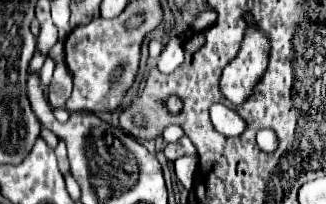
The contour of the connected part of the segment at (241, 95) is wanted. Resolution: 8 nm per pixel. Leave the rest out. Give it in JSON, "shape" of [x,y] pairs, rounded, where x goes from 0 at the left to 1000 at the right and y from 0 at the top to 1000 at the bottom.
{"shape":[[[761,88],[761,167],[742,206],[742,235],[730,275],[687,333],[675,392],[675,441],[712,510],[742,510],[767,471],[779,402],[791,402],[816,343],[816,255],[816,176],[791,157],[779,108]]]}

